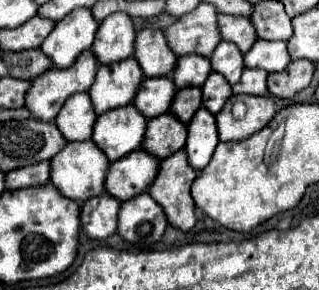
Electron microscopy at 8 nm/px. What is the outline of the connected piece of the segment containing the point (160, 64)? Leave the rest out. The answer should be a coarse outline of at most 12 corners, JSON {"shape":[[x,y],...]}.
{"shape":[[144,28],[134,58],[144,76],[170,76],[178,56],[164,30]]}

